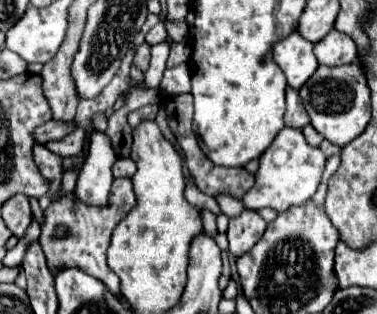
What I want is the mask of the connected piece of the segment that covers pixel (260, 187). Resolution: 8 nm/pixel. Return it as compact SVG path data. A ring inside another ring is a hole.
M285 126L263 154L263 162L259 164L259 170L255 174L255 186L243 198L245 208L259 210L259 208L271 206L277 212L283 212L289 206L303 204L315 194L323 176L325 160L327 156L321 152L321 148L309 146L299 128Z

